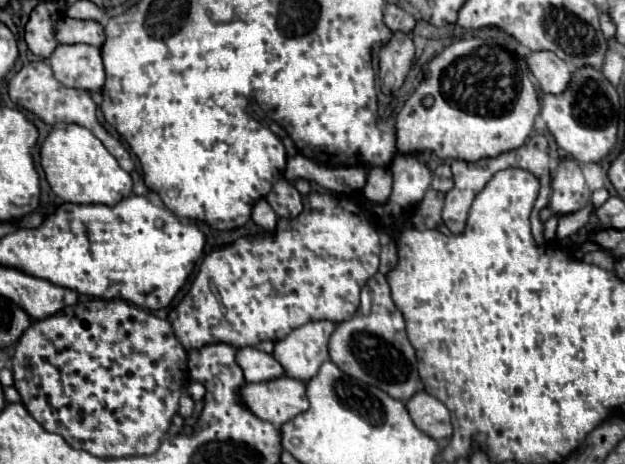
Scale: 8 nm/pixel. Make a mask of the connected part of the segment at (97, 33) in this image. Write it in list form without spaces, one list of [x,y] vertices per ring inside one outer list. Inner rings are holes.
[[[63,17],[57,23],[57,31],[55,37],[59,43],[63,45],[75,45],[75,43],[87,43],[87,45],[95,45],[101,47],[105,41],[105,31],[99,23],[95,21],[77,21],[77,19],[69,19]]]

